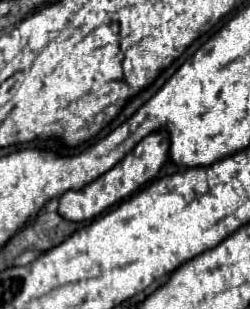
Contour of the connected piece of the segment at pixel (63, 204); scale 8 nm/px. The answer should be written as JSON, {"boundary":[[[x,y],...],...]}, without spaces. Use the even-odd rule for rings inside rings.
{"boundary":[[[153,132],[153,134],[145,136],[119,164],[115,164],[109,172],[99,176],[95,182],[91,182],[89,186],[85,186],[77,192],[73,192],[73,190],[65,192],[59,198],[59,214],[71,222],[83,222],[83,220],[91,220],[91,218],[99,216],[101,212],[105,212],[107,208],[111,208],[119,202],[123,202],[125,198],[139,192],[143,186],[147,186],[157,176],[159,168],[167,160],[167,150],[169,150],[169,138],[165,132]]]}

